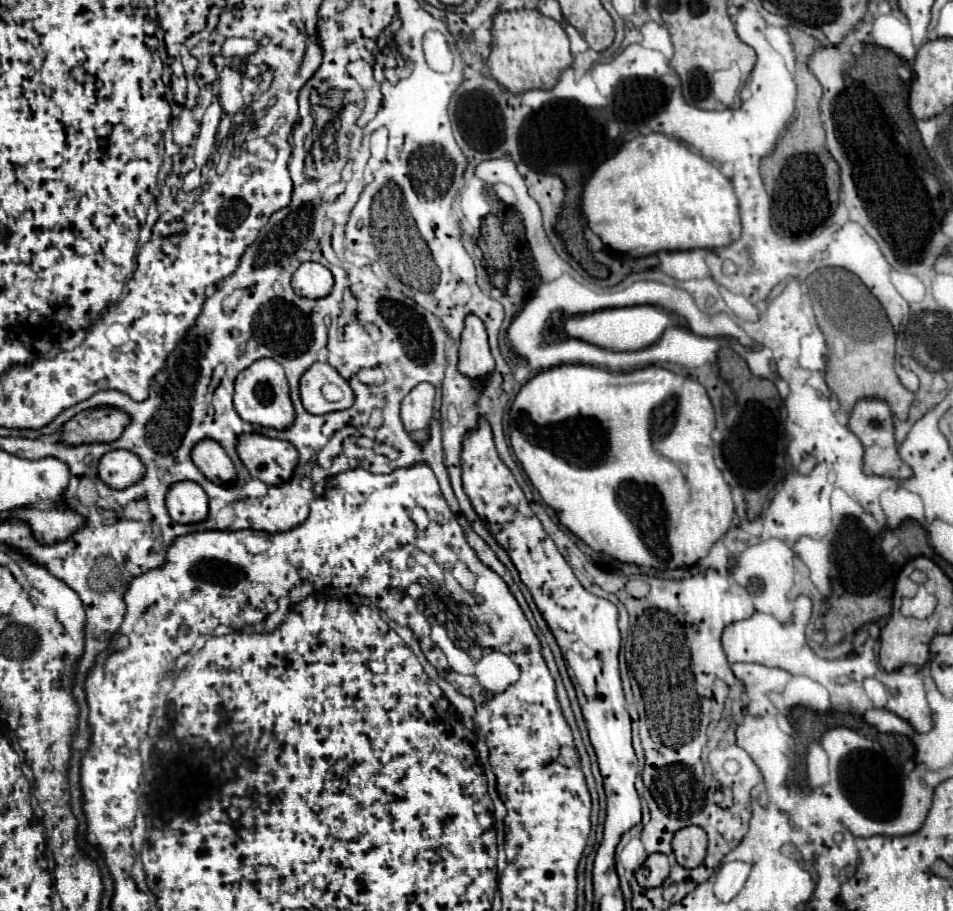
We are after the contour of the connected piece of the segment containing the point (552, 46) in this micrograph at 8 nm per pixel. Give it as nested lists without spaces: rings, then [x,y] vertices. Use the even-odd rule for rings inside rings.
[[[533,9],[497,13],[493,17],[491,35],[493,43],[487,67],[491,71],[491,77],[511,93],[525,93],[529,89],[551,89],[557,83],[559,73],[573,61],[569,39],[563,27]]]

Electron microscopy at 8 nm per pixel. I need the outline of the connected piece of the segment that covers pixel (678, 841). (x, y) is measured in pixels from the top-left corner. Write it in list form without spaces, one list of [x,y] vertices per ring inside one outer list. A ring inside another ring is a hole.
[[[697,825],[683,827],[673,835],[673,855],[677,863],[687,869],[693,869],[703,863],[705,849],[707,849],[707,833]]]

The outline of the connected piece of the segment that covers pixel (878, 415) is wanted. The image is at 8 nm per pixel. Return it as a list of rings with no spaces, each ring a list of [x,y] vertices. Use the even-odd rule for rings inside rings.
[[[861,399],[855,409],[849,415],[849,429],[859,437],[859,441],[865,447],[863,457],[863,471],[867,475],[881,475],[881,477],[893,477],[893,479],[907,479],[913,475],[913,471],[901,461],[897,455],[897,445],[893,439],[893,421],[889,405],[881,399]]]

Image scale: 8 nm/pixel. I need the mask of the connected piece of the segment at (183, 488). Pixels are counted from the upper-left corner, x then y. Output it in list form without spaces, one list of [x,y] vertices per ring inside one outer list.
[[[173,483],[165,495],[165,501],[171,519],[177,523],[197,523],[207,517],[207,495],[199,483]]]

